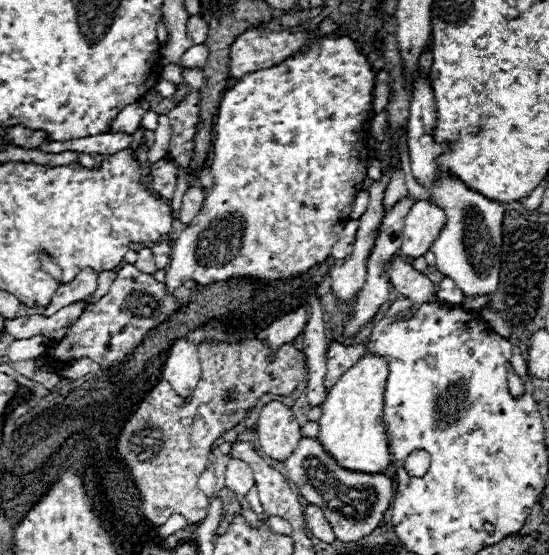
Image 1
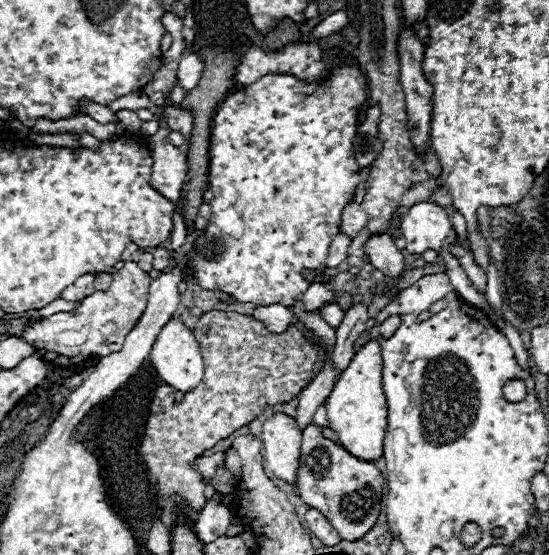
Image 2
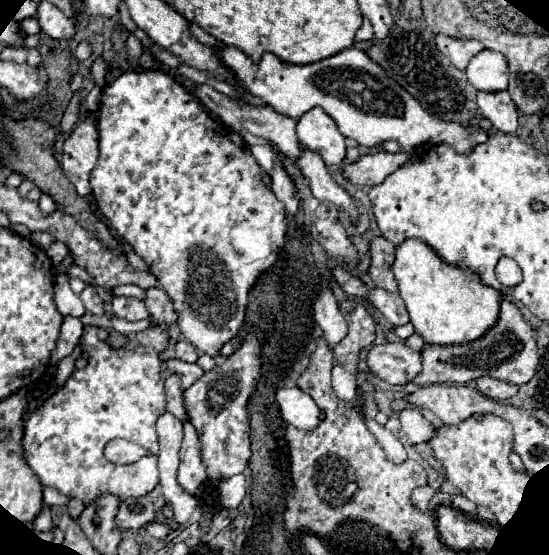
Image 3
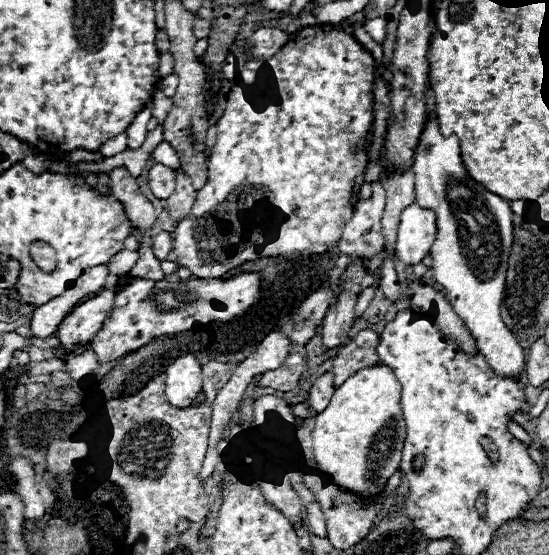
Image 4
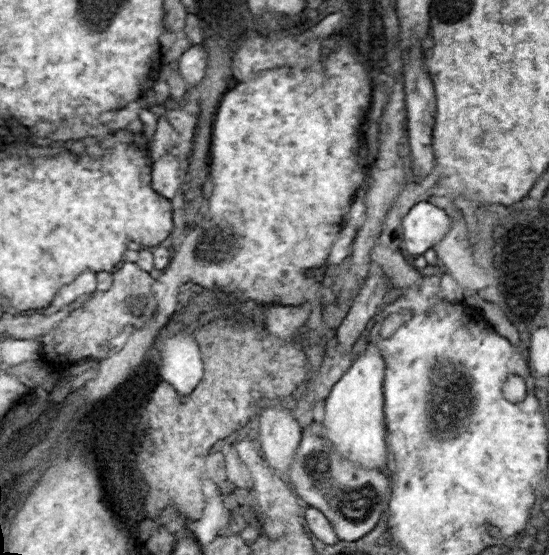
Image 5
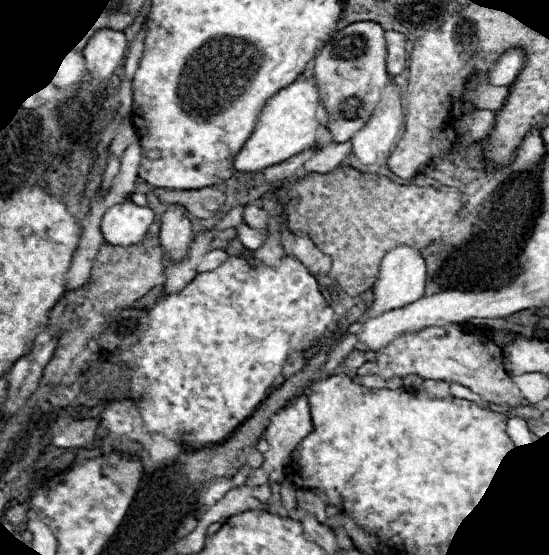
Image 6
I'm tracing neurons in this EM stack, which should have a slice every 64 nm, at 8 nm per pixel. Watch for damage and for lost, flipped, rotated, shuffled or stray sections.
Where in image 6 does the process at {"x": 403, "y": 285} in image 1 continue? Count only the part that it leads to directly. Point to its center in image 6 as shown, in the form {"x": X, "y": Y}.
{"x": 176, "y": 236}

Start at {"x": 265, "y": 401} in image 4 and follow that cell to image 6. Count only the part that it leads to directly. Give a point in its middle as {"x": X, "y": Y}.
{"x": 375, "y": 138}

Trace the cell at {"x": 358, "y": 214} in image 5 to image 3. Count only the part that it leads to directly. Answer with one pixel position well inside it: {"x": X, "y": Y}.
{"x": 263, "y": 156}

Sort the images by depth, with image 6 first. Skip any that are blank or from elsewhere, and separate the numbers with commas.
6, 2, 5, 1, 3, 4

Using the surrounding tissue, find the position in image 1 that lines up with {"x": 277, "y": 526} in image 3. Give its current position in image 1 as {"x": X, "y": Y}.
{"x": 76, "y": 427}

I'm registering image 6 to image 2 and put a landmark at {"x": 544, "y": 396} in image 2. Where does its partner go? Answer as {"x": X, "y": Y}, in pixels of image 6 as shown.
{"x": 138, "y": 16}

